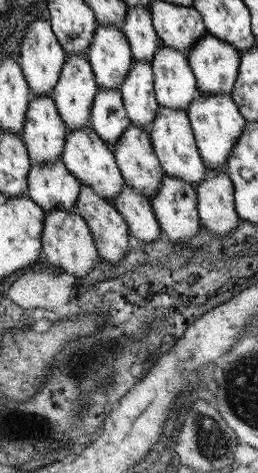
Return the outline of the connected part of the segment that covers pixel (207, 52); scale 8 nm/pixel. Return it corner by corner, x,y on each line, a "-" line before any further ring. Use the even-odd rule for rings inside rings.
209,34
187,52
191,72
195,72
197,92
205,96
231,96
239,78
239,52

